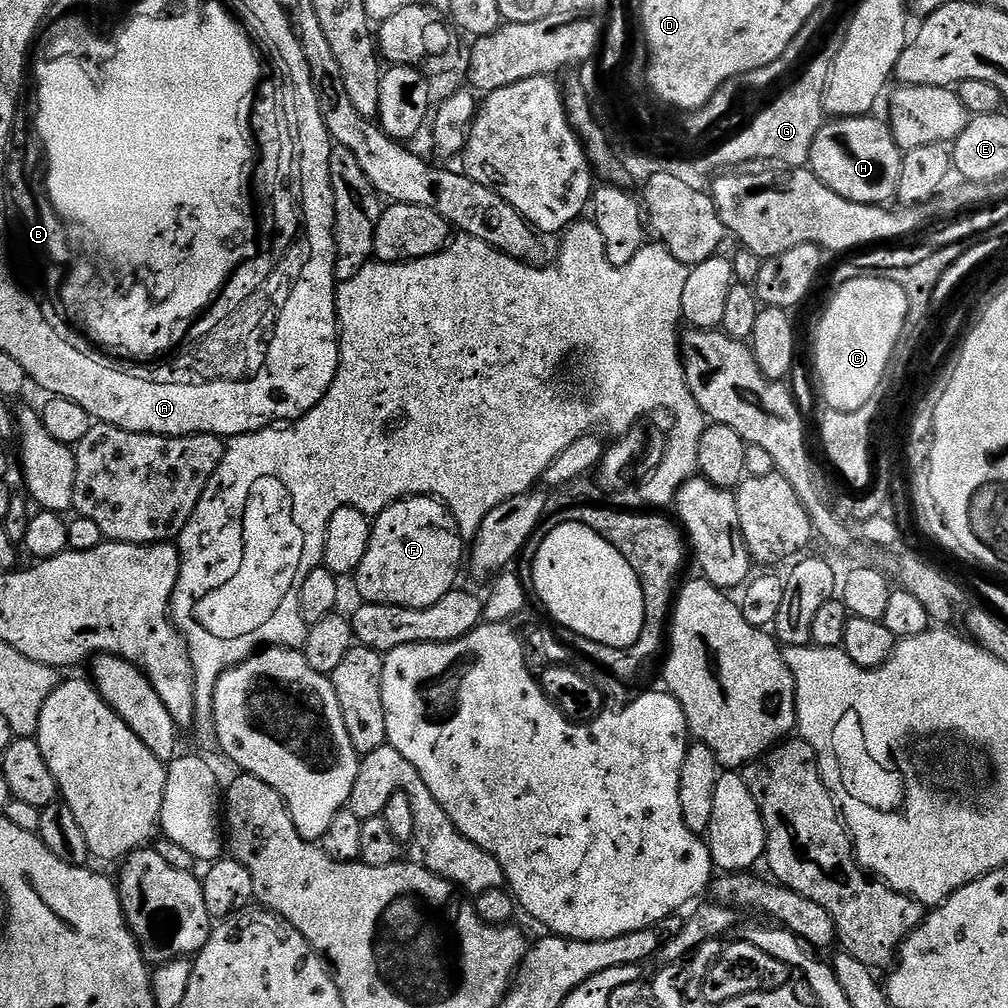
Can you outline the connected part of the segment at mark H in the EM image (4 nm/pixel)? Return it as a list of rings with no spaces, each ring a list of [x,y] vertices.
[[[875,115],[867,116],[841,116],[829,119],[818,130],[814,138],[814,146],[810,150],[808,164],[810,171],[815,174],[822,183],[830,186],[834,194],[842,194],[850,202],[866,203],[874,205],[887,205],[888,200],[897,199],[896,191],[898,182],[902,178],[902,166],[904,165],[904,152],[896,144],[892,137],[891,127],[883,119],[875,120]]]

